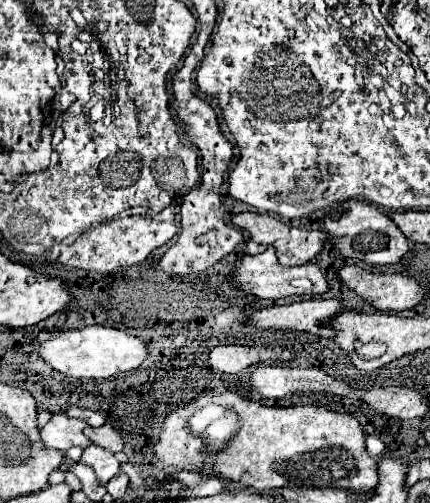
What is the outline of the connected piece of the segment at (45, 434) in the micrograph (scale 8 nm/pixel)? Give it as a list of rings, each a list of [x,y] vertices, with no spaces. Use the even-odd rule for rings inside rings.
[[[53,414],[51,422],[41,430],[41,440],[47,444],[47,448],[61,452],[67,452],[71,446],[87,448],[91,440],[83,434],[85,426],[87,424],[83,420],[75,420],[65,414]]]

